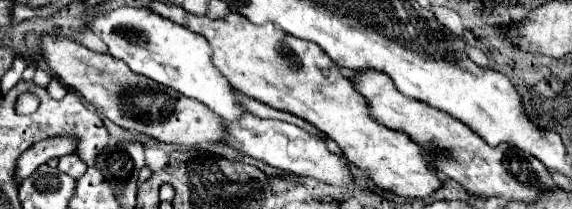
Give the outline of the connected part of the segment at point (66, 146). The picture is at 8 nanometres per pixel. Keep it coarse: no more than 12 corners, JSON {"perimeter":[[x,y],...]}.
{"perimeter":[[70,135],[44,139],[20,155],[18,179],[48,159],[74,153]]}

